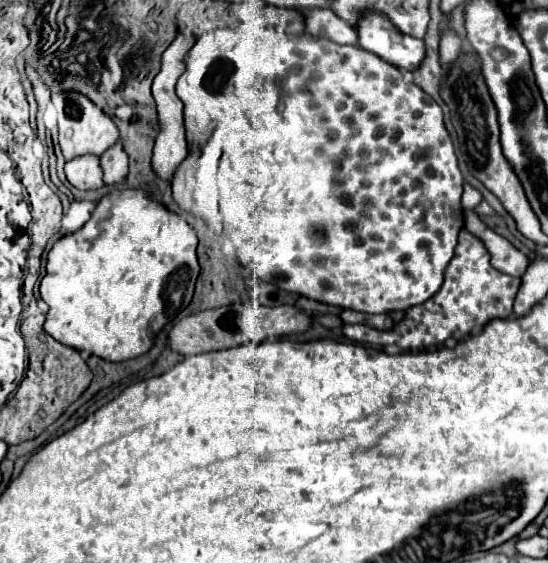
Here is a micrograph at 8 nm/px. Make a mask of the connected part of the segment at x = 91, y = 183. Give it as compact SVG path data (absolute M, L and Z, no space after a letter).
M83 155L69 163L65 163L65 177L67 181L81 189L81 191L93 191L103 187L103 171L99 167L99 157L95 155Z

